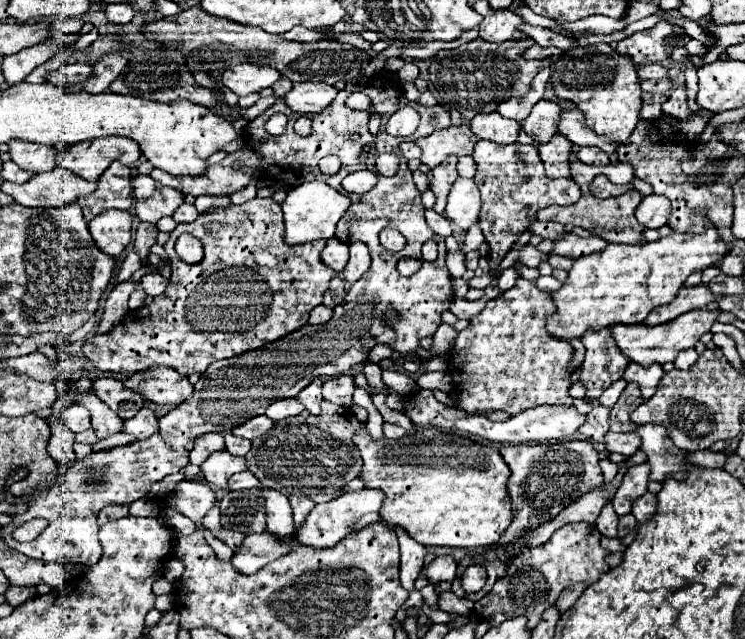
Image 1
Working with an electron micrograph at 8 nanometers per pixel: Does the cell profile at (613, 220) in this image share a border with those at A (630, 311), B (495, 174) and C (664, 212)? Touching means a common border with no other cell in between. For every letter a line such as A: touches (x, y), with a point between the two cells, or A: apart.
A: touches (627, 243)
B: touches (561, 205)
C: touches (635, 215)

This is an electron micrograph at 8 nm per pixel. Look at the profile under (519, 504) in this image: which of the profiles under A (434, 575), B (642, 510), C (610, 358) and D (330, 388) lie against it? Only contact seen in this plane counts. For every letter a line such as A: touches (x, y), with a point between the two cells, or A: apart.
A: touches (457, 571)
B: apart
C: apart
D: apart

